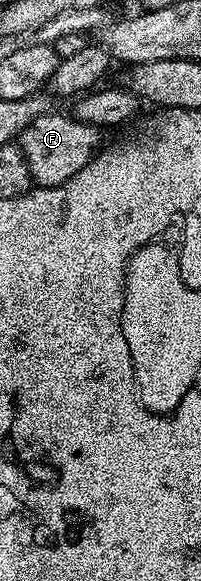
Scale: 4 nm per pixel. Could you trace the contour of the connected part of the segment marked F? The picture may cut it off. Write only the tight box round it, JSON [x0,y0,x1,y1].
[16,113,100,187]

